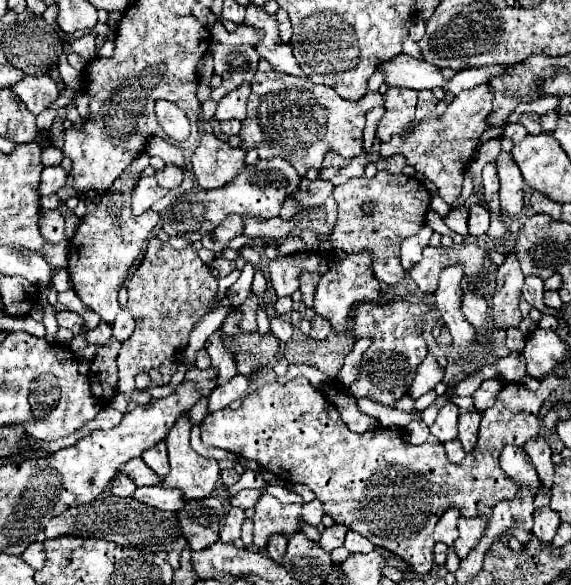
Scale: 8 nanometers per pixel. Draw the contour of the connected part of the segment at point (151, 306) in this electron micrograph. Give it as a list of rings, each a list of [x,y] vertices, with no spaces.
[[[157,238],[149,240],[143,262],[127,282],[127,290],[127,310],[133,314],[137,326],[131,338],[122,343],[117,358],[117,391],[123,396],[136,390],[137,374],[157,370],[165,360],[181,354],[189,344],[193,326],[207,312],[219,308],[217,278],[209,272],[209,266],[201,262],[197,250],[175,250],[171,244],[163,244]]]

